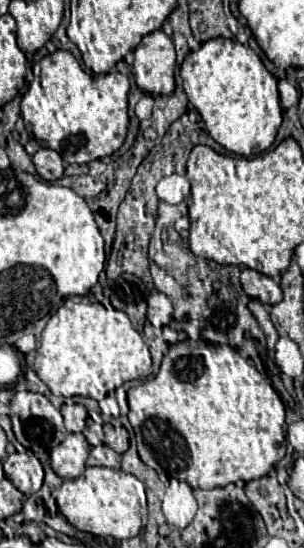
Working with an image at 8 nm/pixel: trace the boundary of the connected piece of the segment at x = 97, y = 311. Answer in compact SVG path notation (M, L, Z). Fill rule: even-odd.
M68 298L42 331L34 371L56 397L82 395L100 401L126 381L146 379L152 373L152 361L148 345L126 313L106 309L100 302L76 303Z

